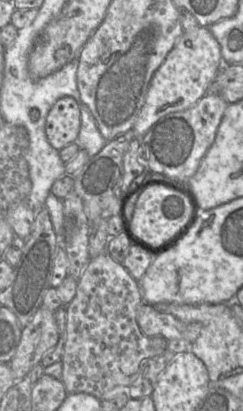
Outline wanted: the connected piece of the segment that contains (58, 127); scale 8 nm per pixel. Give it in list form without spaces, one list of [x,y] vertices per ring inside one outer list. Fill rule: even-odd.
[[[64,96],[56,101],[47,115],[47,139],[59,151],[76,142],[80,126],[81,113],[77,101],[71,96]]]

